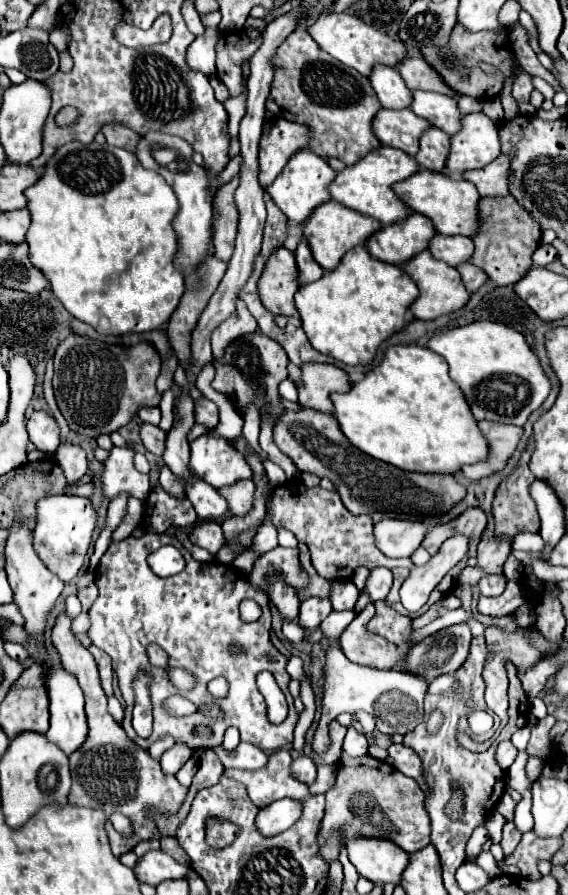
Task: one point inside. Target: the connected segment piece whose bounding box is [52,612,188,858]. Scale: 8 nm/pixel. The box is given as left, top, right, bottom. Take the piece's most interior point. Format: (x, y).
(109, 773)

